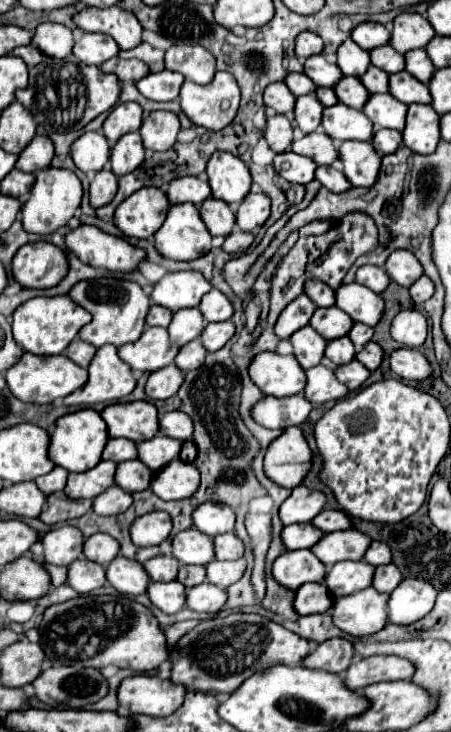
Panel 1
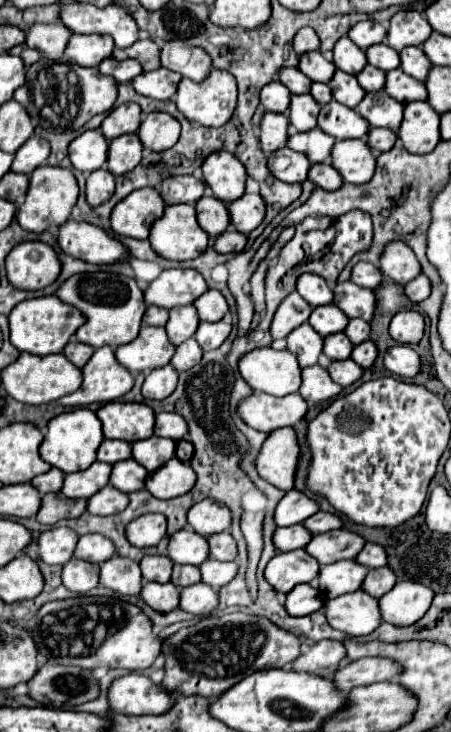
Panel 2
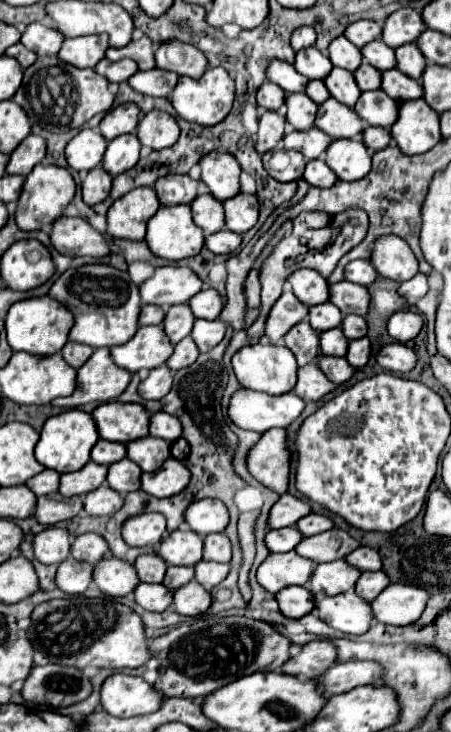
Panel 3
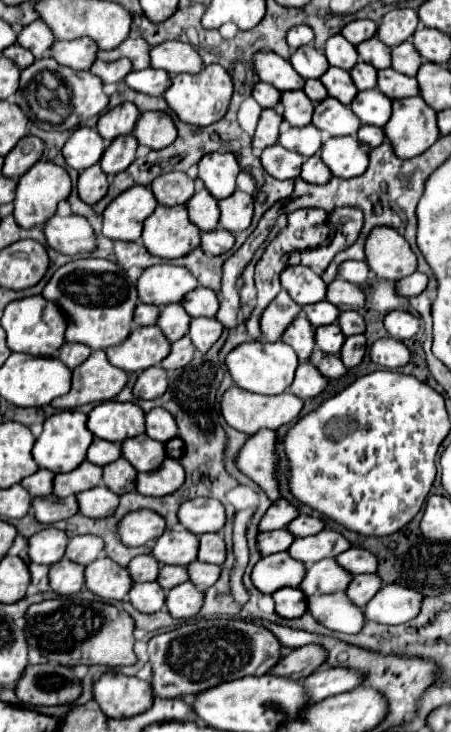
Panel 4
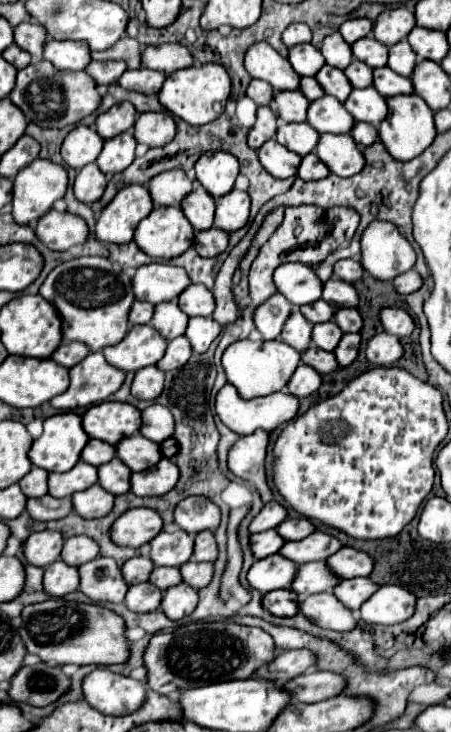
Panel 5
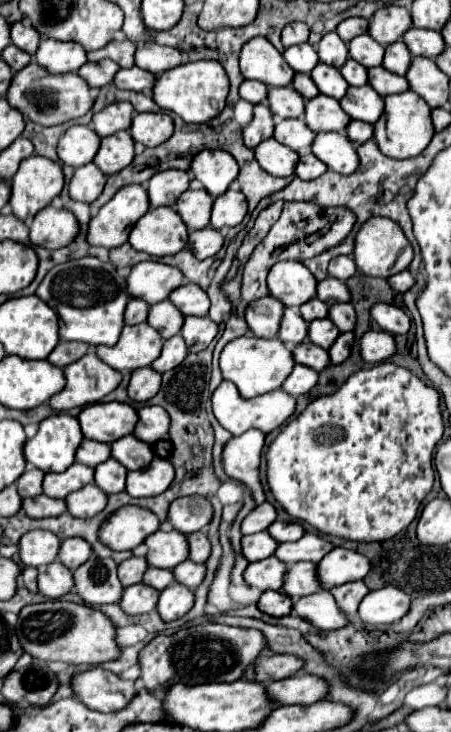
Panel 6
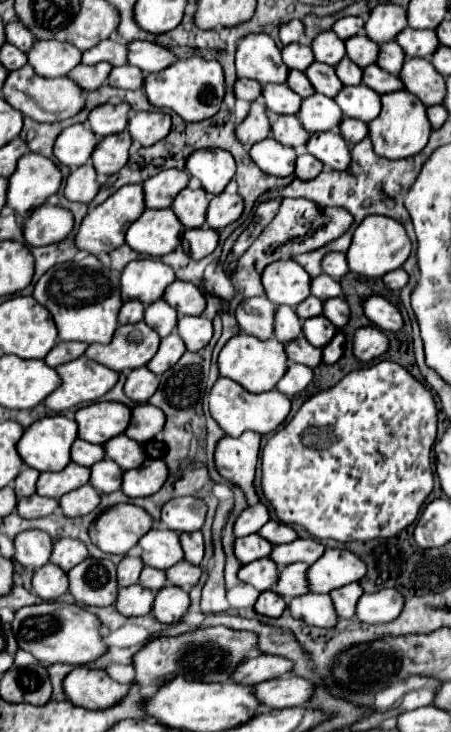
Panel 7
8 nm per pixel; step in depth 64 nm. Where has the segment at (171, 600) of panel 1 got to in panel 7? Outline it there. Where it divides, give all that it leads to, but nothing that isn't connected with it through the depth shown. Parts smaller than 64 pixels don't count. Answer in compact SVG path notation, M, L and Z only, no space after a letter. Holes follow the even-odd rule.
M132 584L118 592L118 600L114 606L124 616L144 616L152 610L152 604L154 604L154 592L140 584Z

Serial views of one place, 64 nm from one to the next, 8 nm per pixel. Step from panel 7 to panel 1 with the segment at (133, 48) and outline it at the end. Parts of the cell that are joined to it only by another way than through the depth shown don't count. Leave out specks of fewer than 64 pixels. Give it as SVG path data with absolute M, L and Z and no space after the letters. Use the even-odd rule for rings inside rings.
M172 46L166 52L166 68L184 74L190 82L208 84L216 74L216 58L202 46L190 46L184 48L184 52L178 46Z

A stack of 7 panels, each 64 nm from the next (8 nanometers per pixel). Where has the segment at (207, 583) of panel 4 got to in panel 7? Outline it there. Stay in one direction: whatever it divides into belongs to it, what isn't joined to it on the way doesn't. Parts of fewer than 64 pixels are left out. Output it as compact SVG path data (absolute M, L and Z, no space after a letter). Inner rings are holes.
M186 560L174 564L172 568L166 570L168 584L174 584L174 586L180 586L180 588L186 588L186 590L188 588L192 590L192 586L200 580L200 574L202 574L200 566L194 566L194 564L186 562Z

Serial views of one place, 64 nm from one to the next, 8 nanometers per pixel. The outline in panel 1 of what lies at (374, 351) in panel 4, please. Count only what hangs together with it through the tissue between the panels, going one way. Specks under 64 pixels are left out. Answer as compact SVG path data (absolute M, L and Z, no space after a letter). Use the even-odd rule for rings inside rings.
M400 348L390 356L390 368L404 380L422 382L432 376L432 364L428 358L412 348Z

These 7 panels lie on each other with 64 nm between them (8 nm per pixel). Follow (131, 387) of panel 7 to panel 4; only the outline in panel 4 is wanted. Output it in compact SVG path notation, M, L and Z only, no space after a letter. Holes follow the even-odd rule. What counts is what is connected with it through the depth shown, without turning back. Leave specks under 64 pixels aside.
M152 366L144 370L134 386L134 396L142 400L154 400L162 396L168 388L168 374L162 366Z

